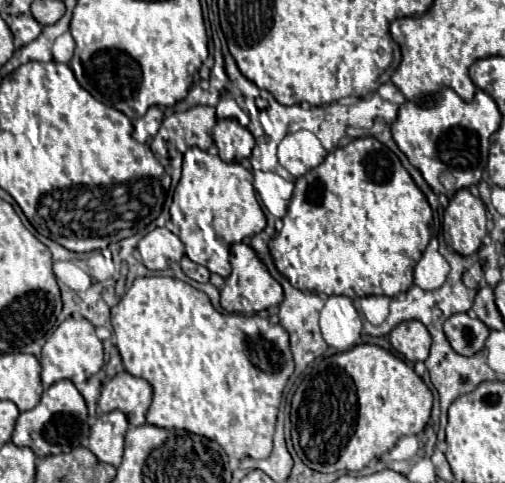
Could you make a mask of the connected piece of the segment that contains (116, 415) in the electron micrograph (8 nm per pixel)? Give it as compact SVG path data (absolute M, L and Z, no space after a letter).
M121 411L99 415L89 431L89 451L103 463L119 467L123 457L123 439L129 429Z

